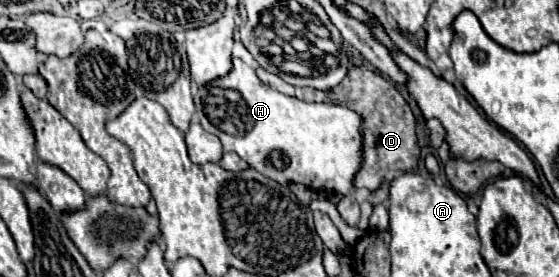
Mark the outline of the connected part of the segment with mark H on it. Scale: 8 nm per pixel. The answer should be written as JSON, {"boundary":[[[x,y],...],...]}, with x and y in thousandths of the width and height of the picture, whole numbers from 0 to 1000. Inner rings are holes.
{"boundary":[[[429,209],[415,217],[419,245],[408,274],[376,296],[347,332],[347,375],[354,440],[376,484],[386,484],[401,527],[401,549],[422,549],[447,606],[462,614],[476,643],[515,664],[540,664],[547,679],[576,693],[623,700],[630,686],[630,643],[644,606],[644,419],[615,383],[601,375],[551,375],[537,354],[508,347],[497,325],[465,296],[458,260]]]}

